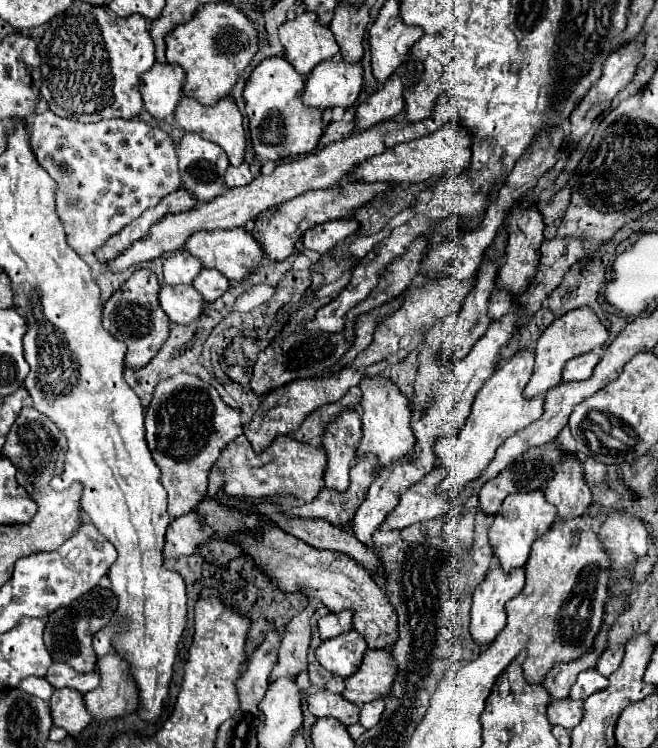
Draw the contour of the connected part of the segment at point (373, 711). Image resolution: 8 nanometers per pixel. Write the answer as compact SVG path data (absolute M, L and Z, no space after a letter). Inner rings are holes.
M372 700L372 702L364 704L364 706L360 706L360 720L358 720L358 724L362 724L366 730L376 726L378 720L380 720L382 710L384 710L384 702L382 700Z

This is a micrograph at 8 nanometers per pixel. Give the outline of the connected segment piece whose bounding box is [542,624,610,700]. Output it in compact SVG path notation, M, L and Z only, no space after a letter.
M604 624L598 638L596 638L596 644L594 648L584 654L582 658L578 660L572 660L572 662L564 662L564 664L558 664L550 670L550 674L546 676L546 680L542 682L542 686L548 690L550 698L552 700L562 700L562 698L568 698L568 692L574 684L574 678L576 674L580 674L582 670L588 670L588 668L594 668L596 666L596 660L598 656L604 652L606 648L606 634L610 630L610 624Z

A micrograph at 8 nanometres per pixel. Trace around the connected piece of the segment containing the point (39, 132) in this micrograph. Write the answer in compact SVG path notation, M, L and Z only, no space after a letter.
M52 112L38 114L30 126L30 146L40 166L56 182L56 210L66 230L66 240L80 256L94 254L112 234L118 234L146 208L156 206L164 196L182 186L178 174L178 156L174 140L160 128L152 128L146 122L134 118L100 120L94 124L82 124L78 120L60 118Z

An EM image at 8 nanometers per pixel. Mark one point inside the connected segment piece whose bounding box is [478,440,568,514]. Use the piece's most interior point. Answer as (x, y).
(531, 471)

